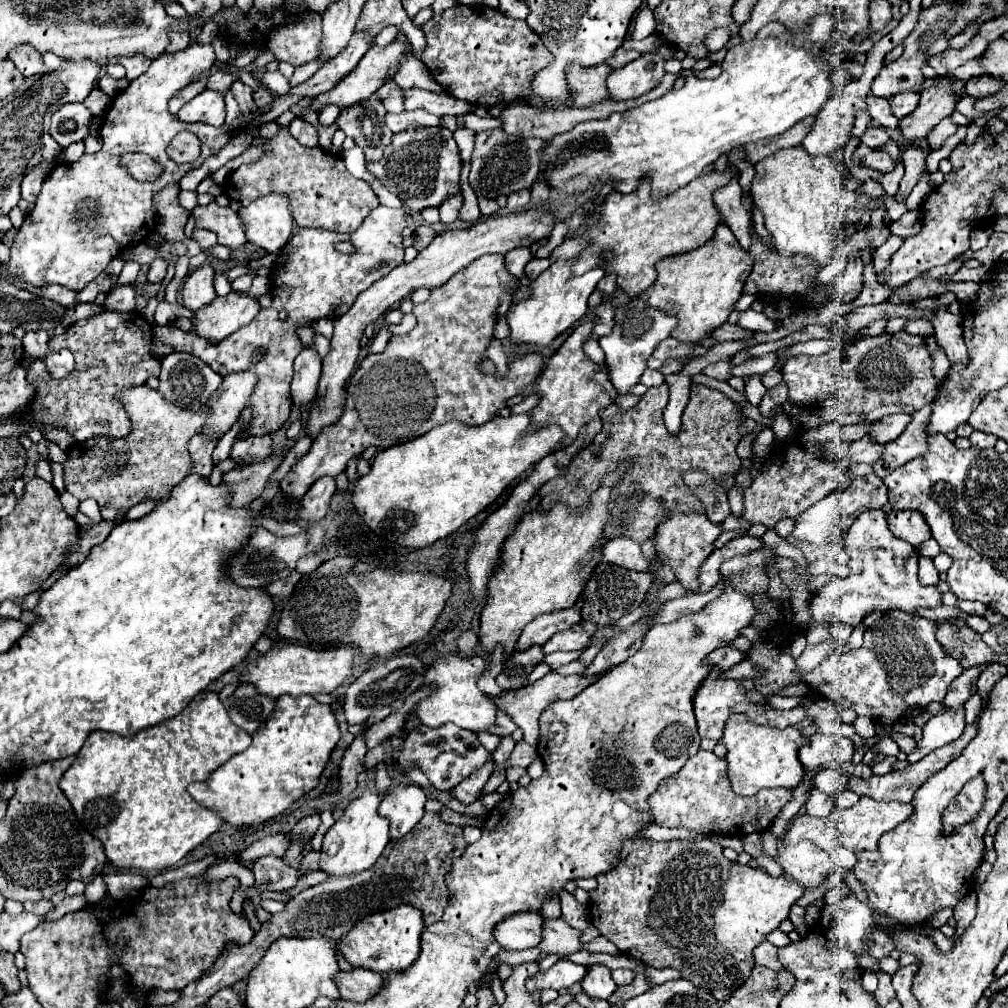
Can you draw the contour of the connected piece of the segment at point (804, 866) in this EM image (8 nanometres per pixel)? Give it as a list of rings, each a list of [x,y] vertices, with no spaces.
[[[802,840],[798,844],[778,842],[780,868],[806,888],[816,888],[830,872],[830,858],[824,850],[816,848],[812,842]]]

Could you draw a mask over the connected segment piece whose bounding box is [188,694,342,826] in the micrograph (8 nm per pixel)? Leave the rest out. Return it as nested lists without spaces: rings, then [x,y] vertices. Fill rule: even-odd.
[[[282,694],[276,700],[276,706],[274,706],[272,714],[268,716],[268,720],[252,734],[252,744],[244,752],[234,754],[228,762],[218,766],[208,780],[190,784],[188,792],[198,804],[202,804],[210,810],[216,810],[222,816],[222,820],[232,826],[260,824],[264,820],[270,820],[270,818],[282,814],[294,800],[298,800],[302,794],[306,794],[318,786],[320,774],[326,768],[326,764],[330,760],[330,752],[334,750],[340,736],[342,734],[340,734],[336,716],[328,704],[320,704],[312,696],[294,698],[290,694]]]

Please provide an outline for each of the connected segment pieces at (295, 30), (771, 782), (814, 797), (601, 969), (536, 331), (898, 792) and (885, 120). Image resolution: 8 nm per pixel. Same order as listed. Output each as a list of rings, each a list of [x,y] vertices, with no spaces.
[[[308,12],[298,16],[294,22],[272,30],[266,44],[276,60],[286,60],[292,66],[302,66],[320,58],[322,36],[322,14]]]
[[[732,714],[720,742],[728,748],[728,778],[738,796],[752,796],[762,788],[796,788],[802,782],[804,768],[798,760],[798,750],[808,742],[808,738],[802,736],[796,726],[780,730],[754,724],[746,714]]]
[[[812,788],[804,808],[810,816],[828,816],[830,810],[834,808],[834,798],[828,796],[828,794],[820,794],[820,790]]]
[[[596,964],[596,966],[590,966],[590,968],[588,968],[588,974],[586,974],[584,980],[582,980],[582,988],[584,988],[584,992],[586,992],[590,998],[608,1000],[618,986],[612,982],[610,968]]]
[[[568,258],[568,260],[556,260],[546,272],[542,272],[534,282],[532,282],[532,296],[528,300],[518,302],[512,306],[508,314],[508,324],[510,324],[510,338],[512,342],[526,342],[526,344],[536,344],[536,346],[548,346],[558,334],[574,326],[586,312],[588,312],[588,296],[596,288],[598,280],[604,278],[604,268],[598,264],[596,268],[588,270],[582,276],[572,274],[572,266],[578,262],[578,258]]]
[[[976,724],[966,726],[964,734],[962,734],[956,742],[950,742],[948,746],[934,750],[932,754],[928,754],[928,756],[926,756],[926,758],[922,758],[920,762],[910,764],[910,766],[908,766],[908,768],[904,768],[904,770],[894,770],[894,772],[884,774],[884,776],[872,776],[870,780],[850,778],[850,782],[848,782],[848,790],[856,792],[858,796],[870,796],[870,798],[876,798],[876,800],[898,800],[898,802],[910,802],[910,800],[914,798],[916,790],[918,790],[918,788],[920,788],[920,786],[922,786],[930,776],[934,776],[938,770],[942,770],[948,762],[952,762],[954,758],[958,758],[958,756],[960,756],[960,752],[964,750],[964,746],[966,746],[974,736],[976,736]]]
[[[868,94],[866,102],[868,102],[868,112],[870,112],[870,116],[872,116],[872,120],[874,120],[876,124],[880,124],[880,126],[884,126],[884,128],[898,130],[898,126],[900,126],[898,122],[900,122],[900,120],[894,118],[888,100],[884,100],[882,97],[876,98],[876,96]]]

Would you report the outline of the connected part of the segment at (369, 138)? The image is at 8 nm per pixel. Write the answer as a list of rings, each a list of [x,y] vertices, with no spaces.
[[[372,96],[364,106],[342,110],[336,118],[338,128],[352,136],[356,146],[364,150],[366,162],[378,162],[384,156],[386,146],[392,142],[392,132],[384,126],[384,114],[386,108]]]

